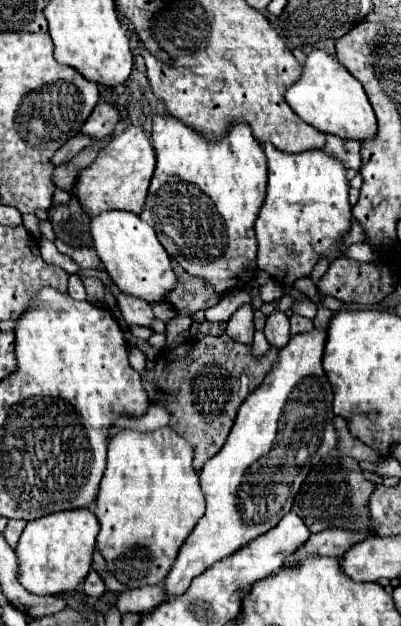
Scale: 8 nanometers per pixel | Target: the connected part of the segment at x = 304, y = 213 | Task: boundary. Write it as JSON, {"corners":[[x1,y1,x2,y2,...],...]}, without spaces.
{"corners":[[265,142,263,148,267,154,267,162,269,162,269,182,267,182,265,202,255,222,255,232,257,232,257,242,259,242,257,266,259,270,265,270,273,280,285,286,291,286,297,278,309,276,309,272,313,270,315,262,321,256,335,260,345,254,345,252,339,252,335,244,347,234,349,222,351,222,349,182,345,176,347,168,343,166,341,160,327,154,323,148,315,148,315,150,307,150,299,154,281,152,271,142]]}

